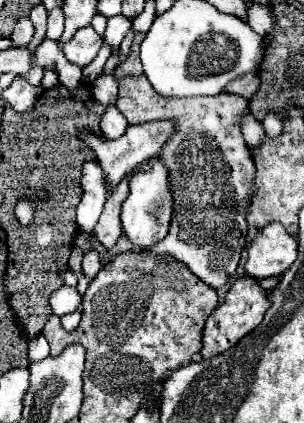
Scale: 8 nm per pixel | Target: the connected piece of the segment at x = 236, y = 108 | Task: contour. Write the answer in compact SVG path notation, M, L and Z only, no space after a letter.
M124 76L118 80L120 94L116 108L124 114L128 124L142 124L152 120L176 120L174 136L164 144L160 160L170 170L170 186L174 194L174 216L170 224L168 236L150 248L154 254L170 254L176 260L184 262L202 282L212 288L224 286L236 272L240 262L240 252L246 244L246 208L252 192L254 178L254 162L250 158L250 150L240 132L240 118L248 108L248 100L236 94L216 94L202 98L164 98L154 92L148 78L142 76Z

